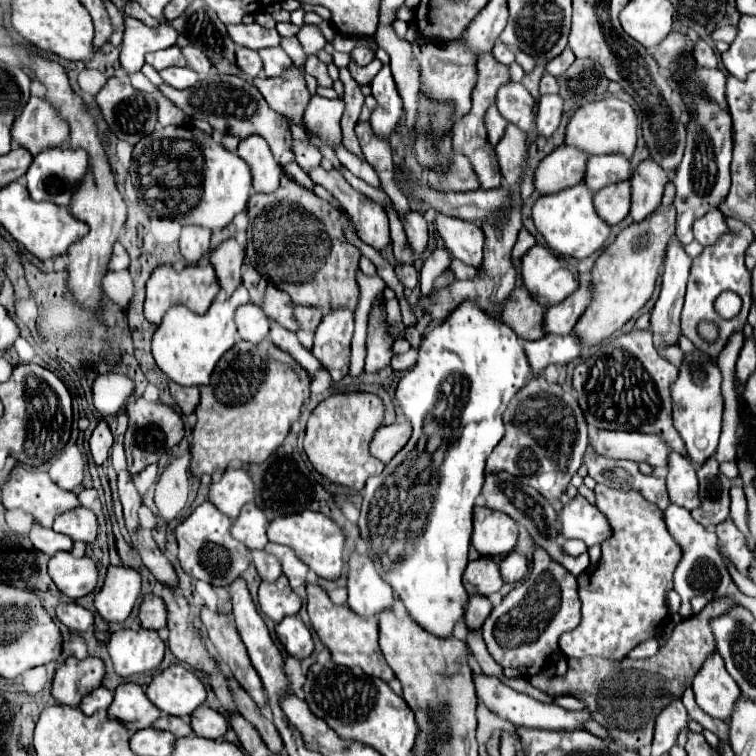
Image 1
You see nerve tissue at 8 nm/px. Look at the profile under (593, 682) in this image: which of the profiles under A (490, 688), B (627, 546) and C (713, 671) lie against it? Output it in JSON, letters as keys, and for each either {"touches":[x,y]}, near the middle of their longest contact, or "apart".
{"A":{"touches":[588,712]},"B":{"touches":[597,656]},"C":{"touches":[700,668]}}

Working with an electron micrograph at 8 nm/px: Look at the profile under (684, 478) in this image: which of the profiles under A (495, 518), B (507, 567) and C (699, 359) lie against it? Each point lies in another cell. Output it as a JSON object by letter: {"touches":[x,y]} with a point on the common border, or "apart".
{"A":"apart","B":"apart","C":{"touches":[691,461]}}

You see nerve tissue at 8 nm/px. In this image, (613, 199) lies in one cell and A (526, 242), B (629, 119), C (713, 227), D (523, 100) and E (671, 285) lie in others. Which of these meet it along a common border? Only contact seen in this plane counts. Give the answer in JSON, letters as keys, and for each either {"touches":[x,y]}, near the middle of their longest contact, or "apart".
{"A":"apart","B":"apart","C":"apart","D":"apart","E":"apart"}

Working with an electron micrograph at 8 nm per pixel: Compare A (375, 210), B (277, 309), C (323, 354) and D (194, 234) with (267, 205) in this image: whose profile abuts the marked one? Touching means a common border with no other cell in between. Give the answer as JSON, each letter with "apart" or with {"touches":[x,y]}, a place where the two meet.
{"A":{"touches":[348,216]},"B":{"touches":[283,292]},"C":{"touches":[340,308]},"D":"apart"}

